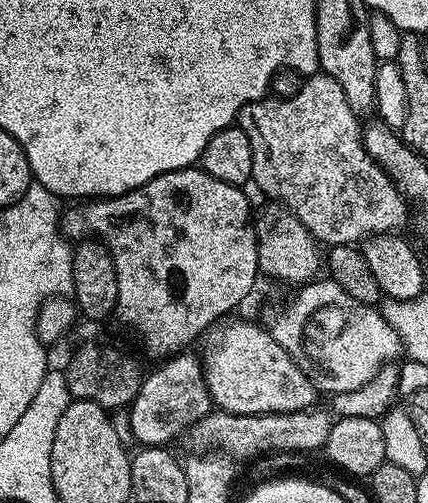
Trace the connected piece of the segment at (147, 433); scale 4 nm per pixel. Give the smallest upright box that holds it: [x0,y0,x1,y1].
[128,354,212,448]

